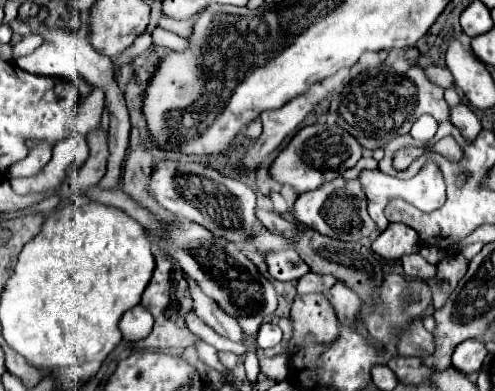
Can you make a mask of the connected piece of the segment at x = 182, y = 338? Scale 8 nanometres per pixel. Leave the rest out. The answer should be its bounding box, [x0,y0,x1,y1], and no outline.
[133,255,199,349]

